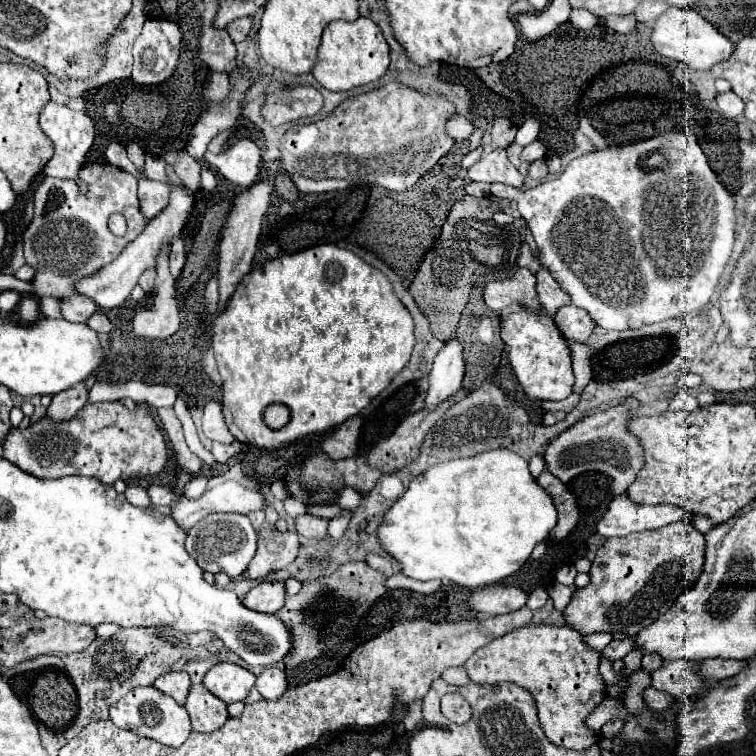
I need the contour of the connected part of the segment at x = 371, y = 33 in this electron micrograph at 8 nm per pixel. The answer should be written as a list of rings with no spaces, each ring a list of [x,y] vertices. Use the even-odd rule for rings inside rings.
[[[358,17],[356,21],[334,21],[324,29],[318,63],[312,69],[312,75],[330,91],[348,91],[378,81],[388,69],[388,53],[388,43],[372,19]]]

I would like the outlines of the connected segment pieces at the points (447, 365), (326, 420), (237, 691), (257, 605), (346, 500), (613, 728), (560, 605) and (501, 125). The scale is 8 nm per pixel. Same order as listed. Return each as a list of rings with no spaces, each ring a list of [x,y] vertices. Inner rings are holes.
[[[458,339],[448,341],[436,355],[432,371],[428,375],[430,387],[426,393],[424,407],[436,409],[440,403],[450,399],[460,387],[464,377],[464,359],[462,359],[462,343]]]
[[[324,243],[324,245],[314,245],[314,247],[308,247],[308,249],[292,253],[292,255],[278,257],[262,267],[252,269],[238,283],[238,289],[236,289],[234,297],[230,297],[226,309],[214,319],[212,347],[216,353],[218,371],[222,375],[222,413],[224,413],[230,433],[242,443],[264,447],[264,449],[274,449],[274,447],[294,443],[298,439],[304,439],[304,437],[310,437],[316,433],[328,433],[334,427],[342,425],[346,419],[358,415],[364,407],[368,407],[370,401],[374,397],[378,397],[390,385],[390,381],[408,365],[412,349],[414,349],[414,321],[412,321],[412,315],[408,313],[408,309],[394,295],[394,289],[384,273],[380,273],[366,261],[358,259],[352,251],[340,249],[332,243]],[[272,403],[284,403],[290,409],[290,423],[278,431],[270,429],[262,419],[264,409]]]
[[[220,663],[206,673],[204,687],[224,703],[234,703],[246,699],[246,695],[254,687],[254,681],[256,675],[248,669],[234,663]]]
[[[266,579],[254,589],[250,589],[242,603],[258,613],[276,613],[278,609],[282,609],[284,597],[286,597],[284,583],[276,579]]]
[[[344,489],[340,495],[338,495],[338,499],[336,499],[336,503],[342,507],[342,509],[348,509],[348,511],[352,511],[352,509],[358,509],[358,505],[362,503],[362,495],[360,493],[356,493],[354,489]]]
[[[620,719],[609,721],[601,728],[600,733],[603,737],[612,738],[620,733],[623,725],[624,722]]]
[[[554,583],[548,589],[548,595],[550,595],[554,607],[560,612],[563,612],[568,603],[570,603],[572,593],[574,593],[574,587],[566,587],[566,585],[560,585],[560,583]]]
[[[496,118],[492,126],[493,144],[506,149],[515,139],[517,127],[506,118]]]

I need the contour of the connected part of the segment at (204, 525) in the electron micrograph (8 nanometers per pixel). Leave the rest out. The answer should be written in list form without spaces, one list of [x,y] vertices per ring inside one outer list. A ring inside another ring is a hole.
[[[214,513],[214,515],[208,515],[206,519],[198,521],[188,531],[186,549],[204,571],[210,571],[210,573],[224,571],[230,577],[238,577],[246,571],[248,563],[252,561],[252,557],[258,549],[258,537],[256,537],[256,531],[246,515]]]

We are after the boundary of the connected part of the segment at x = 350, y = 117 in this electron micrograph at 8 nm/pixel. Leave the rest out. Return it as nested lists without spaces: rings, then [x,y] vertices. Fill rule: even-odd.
[[[388,83],[380,89],[344,101],[322,121],[290,127],[282,135],[278,149],[282,153],[282,165],[286,173],[302,193],[340,191],[358,183],[378,183],[392,191],[406,191],[454,145],[454,139],[444,131],[444,123],[450,115],[454,115],[454,105],[448,99],[424,95],[400,83]]]

